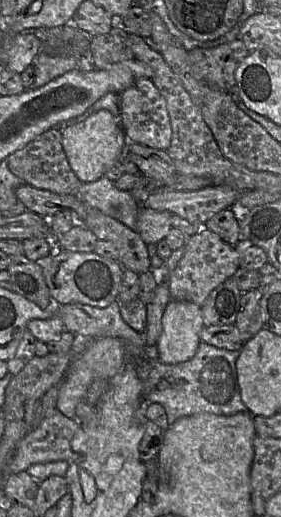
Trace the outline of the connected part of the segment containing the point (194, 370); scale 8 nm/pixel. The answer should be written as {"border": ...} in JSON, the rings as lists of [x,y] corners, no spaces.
{"border":[[[118,297],[115,302],[104,308],[87,304],[72,304],[92,318],[100,321],[106,328],[106,337],[118,338],[124,344],[125,366],[132,366],[142,383],[140,413],[146,415],[151,403],[161,404],[167,415],[169,425],[185,416],[201,413],[232,415],[248,412],[241,399],[237,378],[236,361],[240,351],[229,351],[200,342],[196,354],[188,361],[178,364],[164,364],[158,358],[156,346],[145,342],[145,331],[137,332],[123,320]]]}

